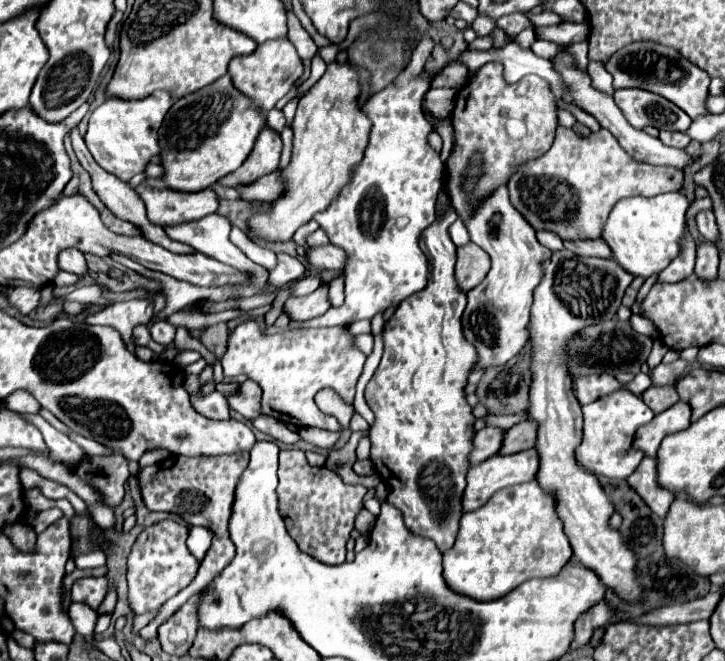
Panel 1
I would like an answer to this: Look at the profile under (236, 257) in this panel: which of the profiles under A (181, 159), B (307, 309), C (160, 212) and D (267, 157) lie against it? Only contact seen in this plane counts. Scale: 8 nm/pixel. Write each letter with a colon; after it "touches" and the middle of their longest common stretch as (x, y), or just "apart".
A: apart
B: apart
C: touches (190, 221)
D: apart

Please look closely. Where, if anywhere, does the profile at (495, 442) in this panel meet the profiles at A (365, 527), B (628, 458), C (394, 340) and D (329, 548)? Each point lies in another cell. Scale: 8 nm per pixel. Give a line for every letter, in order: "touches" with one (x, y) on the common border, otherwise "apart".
A: apart
B: apart
C: touches (472, 448)
D: apart

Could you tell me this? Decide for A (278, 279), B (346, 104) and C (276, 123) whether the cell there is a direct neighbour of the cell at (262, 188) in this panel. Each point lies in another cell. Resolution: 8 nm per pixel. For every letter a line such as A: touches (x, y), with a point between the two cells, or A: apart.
A: apart
B: touches (284, 188)
C: apart

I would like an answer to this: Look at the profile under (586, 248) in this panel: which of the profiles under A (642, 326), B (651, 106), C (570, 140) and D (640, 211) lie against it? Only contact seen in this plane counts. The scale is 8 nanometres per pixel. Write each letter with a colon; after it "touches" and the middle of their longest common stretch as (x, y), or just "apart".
A: apart
B: apart
C: touches (581, 238)
D: touches (607, 245)

